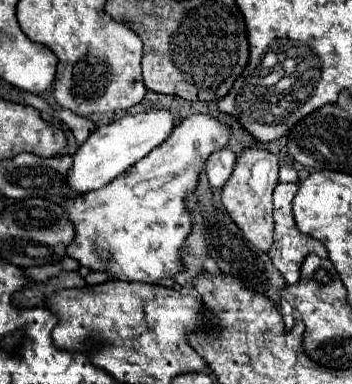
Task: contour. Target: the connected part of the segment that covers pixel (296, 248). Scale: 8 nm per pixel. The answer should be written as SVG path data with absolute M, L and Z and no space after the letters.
M278 183L276 185L276 191L274 191L274 225L276 225L276 229L274 229L274 245L272 245L270 253L268 253L270 259L272 259L272 263L284 275L284 279L286 279L288 285L298 283L298 279L300 279L300 267L302 267L304 257L308 253L316 253L320 257L328 257L326 247L318 239L304 235L296 227L296 221L294 221L294 215L292 215L292 199L294 199L296 191L298 191L298 183Z

